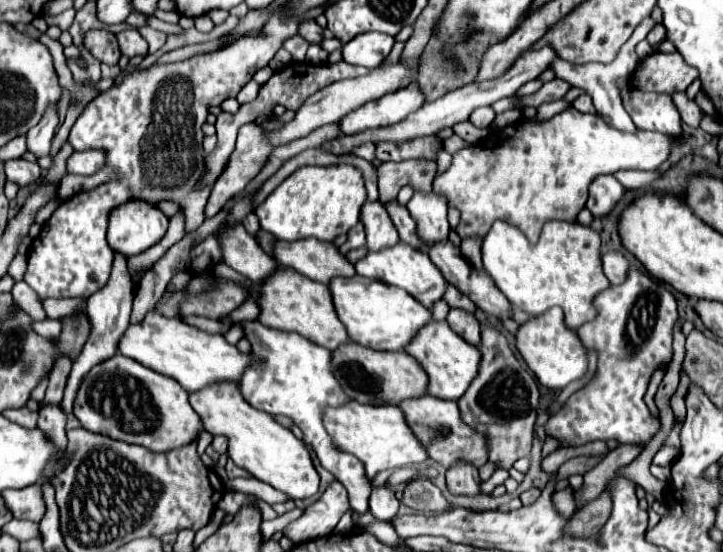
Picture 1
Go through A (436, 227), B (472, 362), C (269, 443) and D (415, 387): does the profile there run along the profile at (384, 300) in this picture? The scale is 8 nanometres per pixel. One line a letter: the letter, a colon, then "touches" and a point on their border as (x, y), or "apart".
A: apart
B: touches (417, 334)
C: apart
D: touches (374, 348)

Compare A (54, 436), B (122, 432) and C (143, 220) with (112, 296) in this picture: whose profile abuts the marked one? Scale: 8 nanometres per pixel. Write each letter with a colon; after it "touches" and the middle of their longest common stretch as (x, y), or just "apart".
A: touches (62, 410)
B: touches (86, 375)
C: touches (121, 255)

